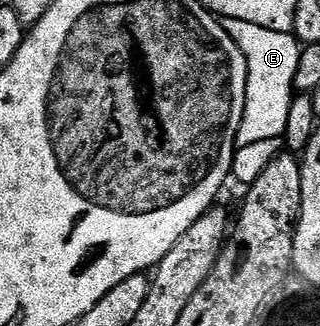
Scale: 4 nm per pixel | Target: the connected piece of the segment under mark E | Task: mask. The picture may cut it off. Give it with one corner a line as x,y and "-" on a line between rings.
232,17
222,18
220,22
225,32
241,48
247,66
245,112
235,137
236,147
282,136
285,125
288,124
289,108
295,97
295,78
302,50
299,40
294,33
274,32
261,25

